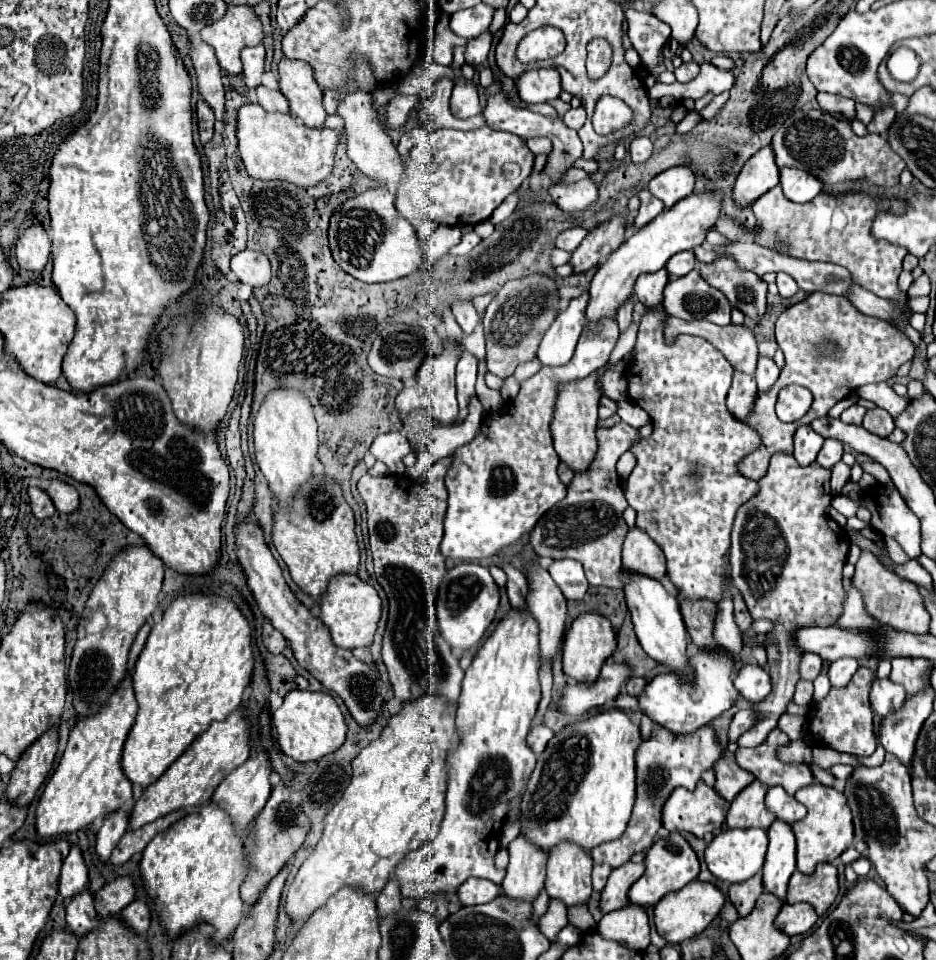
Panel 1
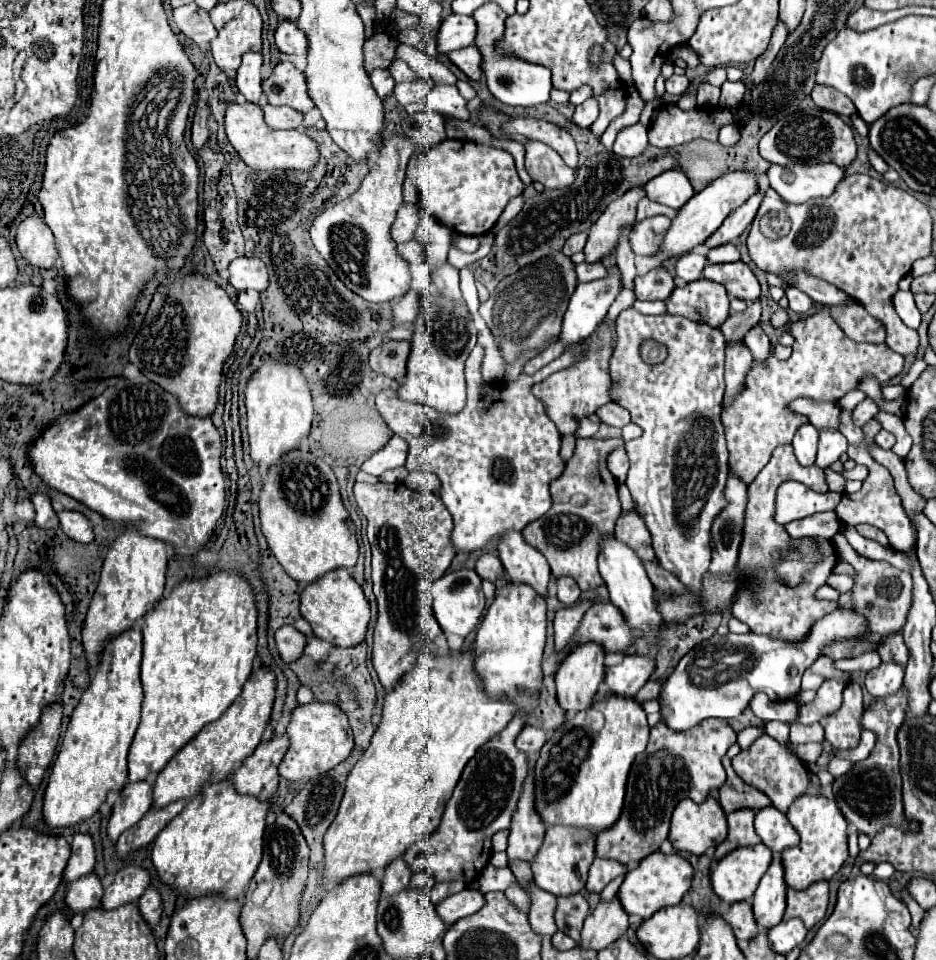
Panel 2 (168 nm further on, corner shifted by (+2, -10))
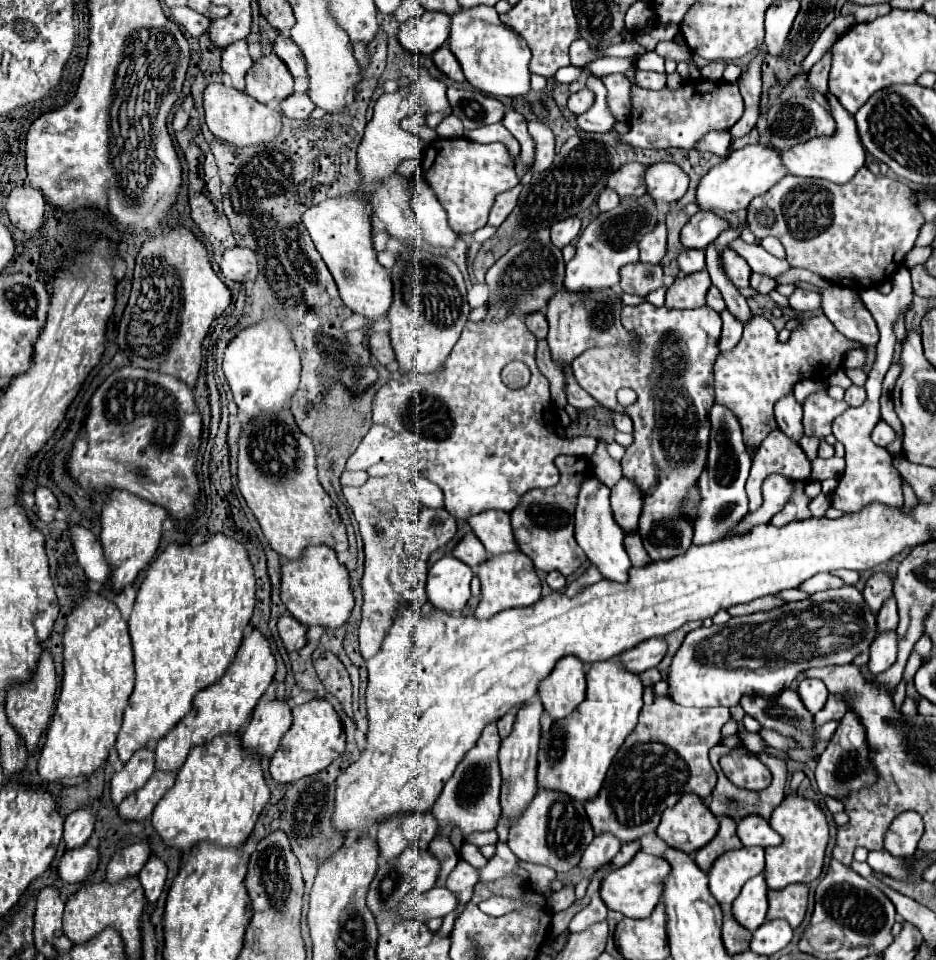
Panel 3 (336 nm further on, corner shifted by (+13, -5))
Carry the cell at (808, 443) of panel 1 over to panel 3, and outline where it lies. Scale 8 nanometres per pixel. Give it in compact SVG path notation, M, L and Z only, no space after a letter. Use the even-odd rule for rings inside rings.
M789 395L789 399L781 399L781 403L777 403L775 407L775 419L779 429L793 439L795 443L799 443L799 439L803 437L803 423L801 423L801 405L793 399L793 395Z

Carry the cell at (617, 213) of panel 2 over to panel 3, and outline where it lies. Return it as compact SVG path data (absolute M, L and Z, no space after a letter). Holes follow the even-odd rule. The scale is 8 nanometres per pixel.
M627 163L617 169L607 183L607 189L615 191L621 199L627 197L643 197L645 195L645 165L641 163Z

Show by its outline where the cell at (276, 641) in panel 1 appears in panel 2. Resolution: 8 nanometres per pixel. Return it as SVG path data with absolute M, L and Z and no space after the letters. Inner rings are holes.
M282 626L278 632L276 632L276 646L278 646L278 652L282 656L284 662L296 662L304 648L306 648L306 636L302 632L298 632L294 626Z

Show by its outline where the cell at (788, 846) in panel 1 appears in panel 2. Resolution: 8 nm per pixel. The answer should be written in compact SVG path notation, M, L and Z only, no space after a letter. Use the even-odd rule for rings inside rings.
M774 856L768 872L762 876L752 896L754 920L762 930L770 930L772 926L782 922L784 908L786 908L784 868L780 862L780 856Z

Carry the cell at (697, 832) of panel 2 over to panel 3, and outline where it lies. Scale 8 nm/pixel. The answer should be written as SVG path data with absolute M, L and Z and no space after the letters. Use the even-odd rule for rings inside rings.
M683 795L673 807L665 809L663 811L663 817L661 817L661 823L657 827L657 835L673 849L679 849L679 851L685 851L685 853L693 853L697 851L699 847L707 845L715 833L719 829L719 821L717 817L709 811L709 807L697 797L697 795Z

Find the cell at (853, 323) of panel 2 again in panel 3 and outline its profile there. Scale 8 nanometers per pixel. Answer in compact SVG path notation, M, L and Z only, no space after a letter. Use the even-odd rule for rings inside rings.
M829 285L819 287L819 295L823 313L847 339L861 341L865 347L877 345L879 341L877 323L863 305L857 291L839 285Z

